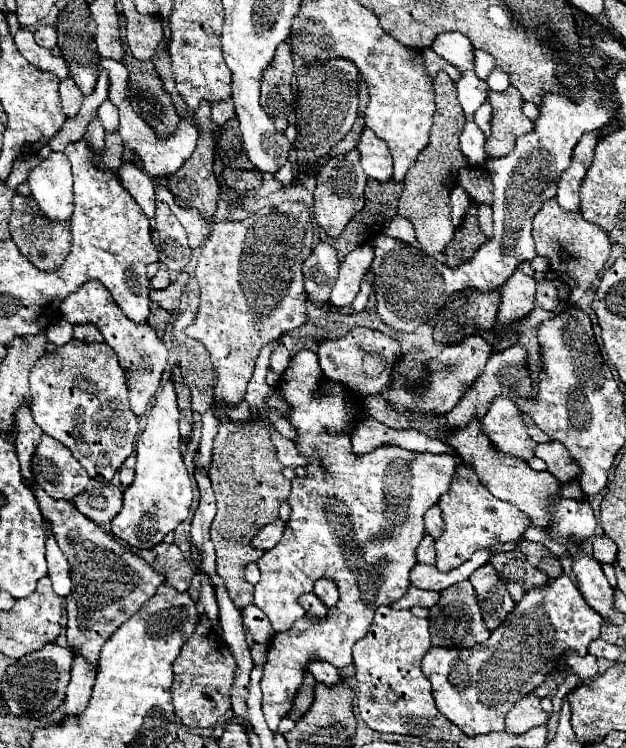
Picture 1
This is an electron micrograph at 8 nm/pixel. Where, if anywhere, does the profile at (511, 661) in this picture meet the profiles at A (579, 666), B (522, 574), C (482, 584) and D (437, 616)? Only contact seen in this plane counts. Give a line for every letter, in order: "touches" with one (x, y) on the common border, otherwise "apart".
A: touches (575, 653)
B: touches (530, 590)
C: touches (504, 619)
D: touches (462, 648)

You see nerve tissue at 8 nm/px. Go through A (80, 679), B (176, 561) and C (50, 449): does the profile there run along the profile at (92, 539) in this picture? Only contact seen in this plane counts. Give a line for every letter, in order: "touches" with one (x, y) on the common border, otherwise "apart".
A: touches (85, 660)
B: touches (137, 556)
C: touches (50, 495)

